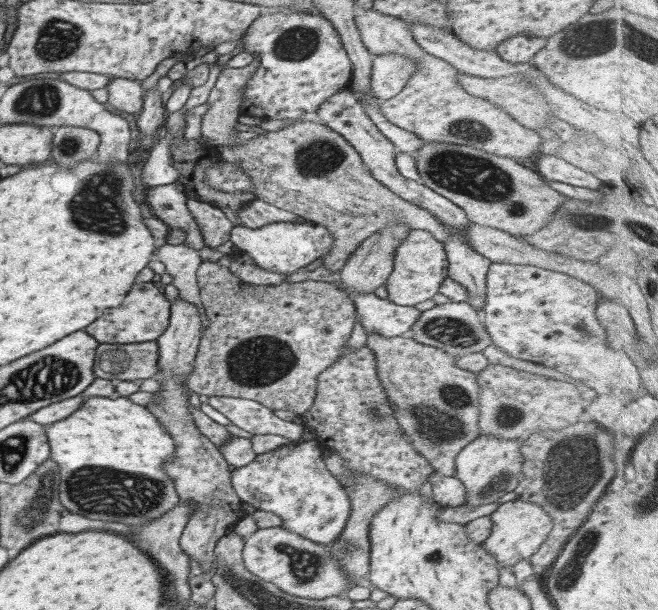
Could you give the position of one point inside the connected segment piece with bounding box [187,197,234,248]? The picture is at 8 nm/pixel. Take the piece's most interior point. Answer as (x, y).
(216, 229)

